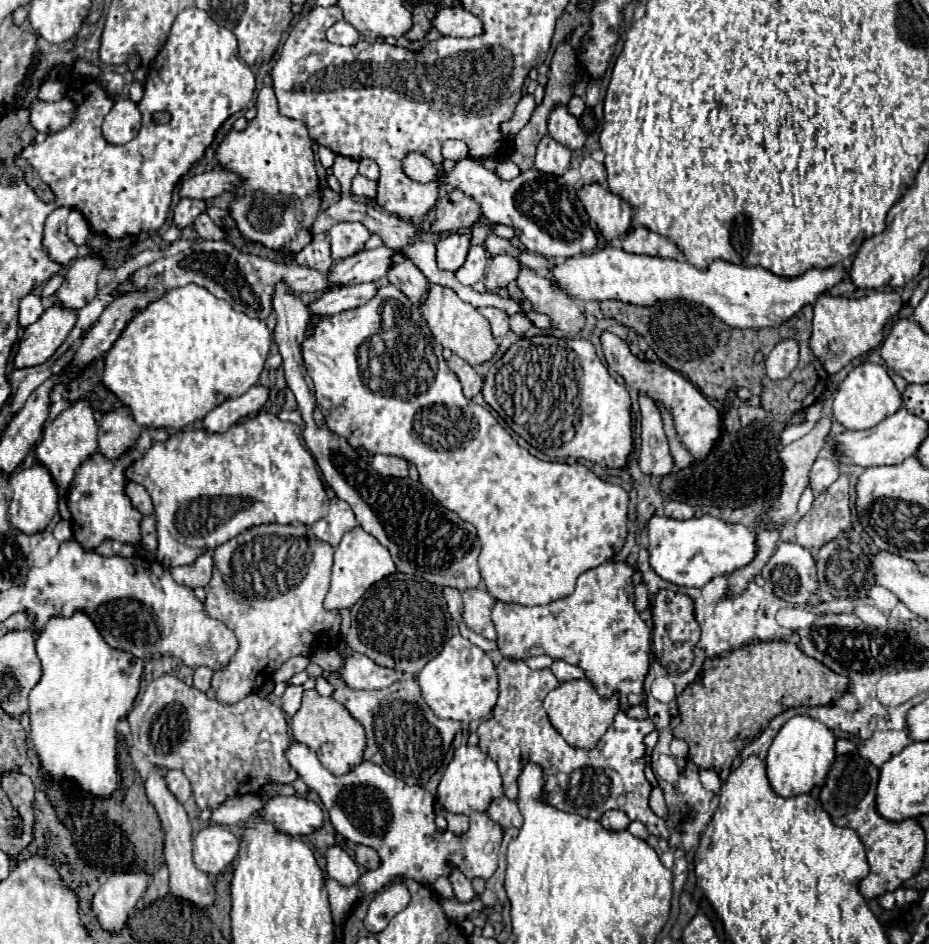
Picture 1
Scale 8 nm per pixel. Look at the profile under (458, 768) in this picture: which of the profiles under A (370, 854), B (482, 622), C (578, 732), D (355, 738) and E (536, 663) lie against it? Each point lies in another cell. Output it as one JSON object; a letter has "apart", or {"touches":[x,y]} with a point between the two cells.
{"A":"apart","B":"apart","C":"apart","D":"apart","E":"apart"}

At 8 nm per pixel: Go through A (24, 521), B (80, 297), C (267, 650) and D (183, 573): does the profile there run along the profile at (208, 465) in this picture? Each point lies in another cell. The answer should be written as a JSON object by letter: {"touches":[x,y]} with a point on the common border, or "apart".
{"A":"apart","B":"apart","C":{"touches":[260,525]},"D":{"touches":[193,561]}}

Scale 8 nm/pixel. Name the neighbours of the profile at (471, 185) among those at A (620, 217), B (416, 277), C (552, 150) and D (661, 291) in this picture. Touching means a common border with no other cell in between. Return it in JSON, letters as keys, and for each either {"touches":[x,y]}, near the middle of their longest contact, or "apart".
{"A":{"touches":[584,208]},"B":"apart","C":{"touches":[547,173]},"D":{"touches":[588,252]}}

